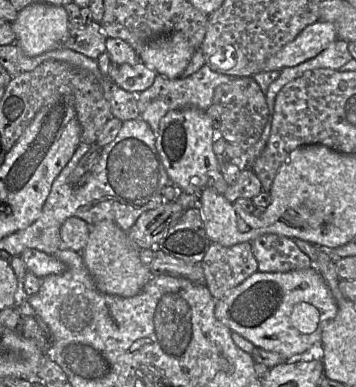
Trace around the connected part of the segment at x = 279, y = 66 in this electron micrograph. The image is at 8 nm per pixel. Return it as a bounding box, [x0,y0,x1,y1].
[263,20,337,72]

